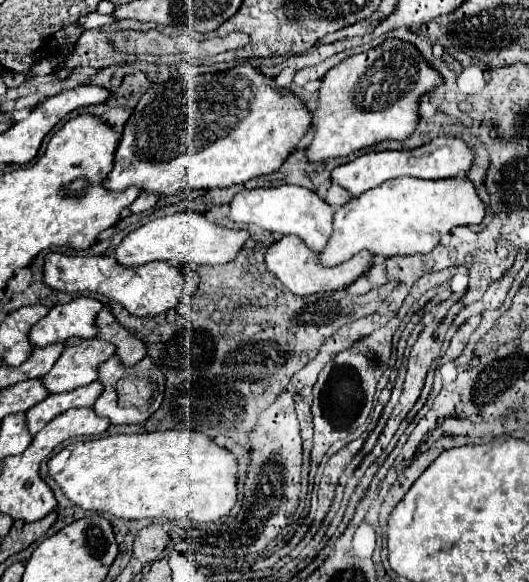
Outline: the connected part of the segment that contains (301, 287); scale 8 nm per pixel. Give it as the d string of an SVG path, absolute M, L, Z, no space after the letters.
M283 236L279 242L271 244L265 252L267 270L271 270L281 280L281 284L297 296L343 290L345 286L349 286L351 282L355 282L359 276L363 276L367 272L371 254L369 252L359 252L355 258L351 258L351 260L339 264L339 266L333 266L333 268L325 268L325 266L317 264L315 258L317 258L317 254L313 250L309 250L297 236Z

